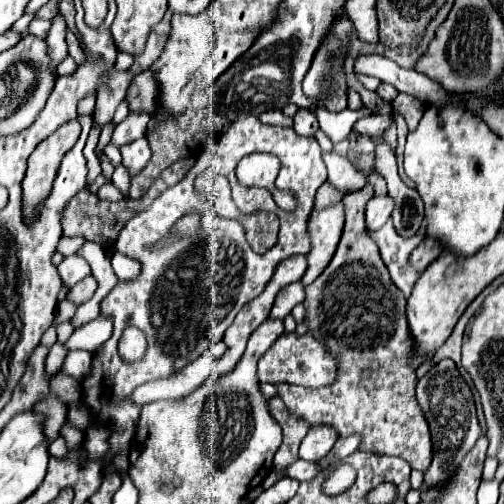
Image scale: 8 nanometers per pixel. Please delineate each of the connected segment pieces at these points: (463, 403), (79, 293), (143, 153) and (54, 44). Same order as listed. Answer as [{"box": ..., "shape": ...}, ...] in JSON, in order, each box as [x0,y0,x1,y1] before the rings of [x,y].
[{"box":[416,360,482,486],"shape":[[[442,360],[426,376],[422,376],[418,380],[416,396],[430,424],[432,444],[434,444],[434,458],[432,458],[432,466],[424,472],[424,484],[436,486],[446,482],[454,474],[454,470],[460,466],[462,458],[470,452],[470,446],[474,446],[482,430],[478,424],[476,406],[474,406],[474,398],[470,396],[470,388],[452,360]]]},{"box":[68,278,96,298],"shape":[[[86,278],[82,282],[78,282],[76,286],[70,288],[68,298],[92,298],[96,292],[96,280],[94,278]]]},{"box":[120,138,152,174],"shape":[[[138,138],[138,140],[122,146],[120,152],[122,152],[122,164],[130,170],[130,174],[140,172],[142,166],[146,166],[146,162],[148,162],[150,156],[152,156],[146,138]]]},{"box":[46,13,68,72],"shape":[[[58,13],[52,20],[52,25],[46,36],[46,46],[50,54],[50,70],[56,72],[58,64],[68,56],[68,46],[66,43],[67,24],[64,16]]]}]

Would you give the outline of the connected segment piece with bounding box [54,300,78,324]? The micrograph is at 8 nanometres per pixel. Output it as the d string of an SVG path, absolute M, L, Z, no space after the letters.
M62 302L62 304L58 304L58 310L56 310L56 320L54 320L54 324L56 322L62 322L62 320L70 320L72 316L74 316L74 312L76 312L76 304L74 302Z

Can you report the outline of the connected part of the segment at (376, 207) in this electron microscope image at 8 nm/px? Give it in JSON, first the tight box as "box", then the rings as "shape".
{"box":[366,196,394,232],"shape":[[[374,196],[366,206],[366,224],[368,230],[374,232],[386,224],[394,210],[394,200],[390,196]]]}

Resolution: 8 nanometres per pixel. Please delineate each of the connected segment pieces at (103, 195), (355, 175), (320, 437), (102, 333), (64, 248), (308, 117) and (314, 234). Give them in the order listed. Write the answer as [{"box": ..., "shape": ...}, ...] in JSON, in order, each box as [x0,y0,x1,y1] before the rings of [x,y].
[{"box":[97,184,124,201],"shape":[[[104,184],[97,192],[98,198],[104,201],[120,201],[124,199],[122,193],[112,184]]]},{"box":[322,150,367,190],"shape":[[[334,150],[322,152],[322,160],[328,168],[328,180],[336,188],[356,188],[360,190],[367,183],[366,172],[358,172],[348,166],[348,158],[336,154]]]},{"box":[299,426,338,462],"shape":[[[312,426],[299,447],[302,460],[318,462],[325,457],[338,439],[338,432],[330,426]]]},{"box":[64,316,112,354],"shape":[[[98,316],[90,320],[88,324],[74,330],[74,334],[64,342],[64,348],[70,350],[86,350],[90,354],[96,354],[100,346],[110,338],[112,334],[112,318],[110,316]]]},{"box":[56,238,86,256],"shape":[[[60,238],[60,242],[58,242],[58,246],[56,246],[56,250],[62,254],[62,256],[72,256],[72,254],[76,254],[82,246],[86,244],[86,240],[84,238]]]},{"box":[294,108,318,136],"shape":[[[300,108],[294,116],[294,132],[300,136],[314,136],[318,130],[318,120],[312,114],[312,110]]]},{"box":[302,202,344,284],"shape":[[[342,202],[312,212],[310,216],[312,252],[308,254],[308,270],[302,278],[302,284],[314,282],[330,264],[330,258],[334,256],[334,250],[338,246],[338,238],[342,236],[342,222],[344,222]]]}]

